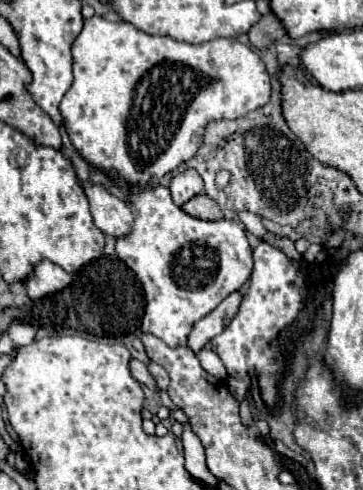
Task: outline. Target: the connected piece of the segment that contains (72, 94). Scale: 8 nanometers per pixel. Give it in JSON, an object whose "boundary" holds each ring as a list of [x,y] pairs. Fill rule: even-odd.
{"boundary":[[[93,16],[89,20],[85,20],[81,34],[71,44],[71,52],[73,52],[75,82],[61,102],[61,114],[65,118],[67,134],[73,142],[73,146],[81,152],[81,156],[91,166],[95,166],[99,170],[115,168],[125,182],[135,184],[135,186],[147,186],[153,178],[161,178],[161,176],[177,170],[179,164],[191,160],[195,156],[199,144],[201,144],[201,136],[203,136],[205,124],[209,120],[219,120],[219,118],[231,118],[233,120],[237,116],[245,116],[247,112],[265,106],[271,98],[271,76],[267,74],[263,60],[259,58],[259,54],[253,48],[249,48],[247,44],[243,44],[235,38],[219,38],[219,40],[211,40],[211,42],[205,42],[205,44],[189,44],[189,42],[177,42],[169,36],[151,36],[151,34],[135,28],[129,22],[111,22],[111,20],[105,20],[101,16]]]}

